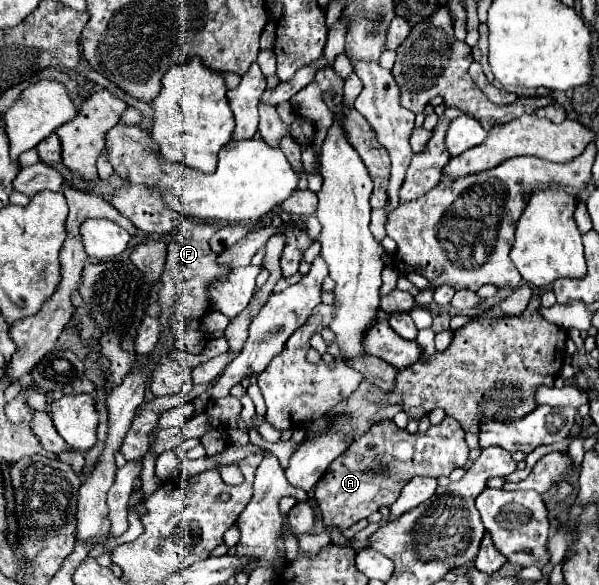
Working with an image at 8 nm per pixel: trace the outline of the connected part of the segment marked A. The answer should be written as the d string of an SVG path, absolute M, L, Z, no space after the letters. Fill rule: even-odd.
M444 417L444 421L440 425L432 425L426 433L414 433L410 435L408 431L402 431L394 425L394 421L384 421L380 425L372 425L370 433L364 433L362 437L358 437L326 471L326 475L318 481L316 489L314 489L314 497L318 501L318 509L322 511L322 519L324 525L334 527L338 531L348 529L350 525L354 525L360 519L366 519L368 515L372 515L374 511L378 511L382 505L390 507L398 497L402 487L416 475L422 477L448 477L454 469L464 467L466 459L468 459L468 445L464 441L464 429L462 425L452 419L452 417ZM378 463L386 463L390 467L388 475L376 475L372 473L372 469Z

